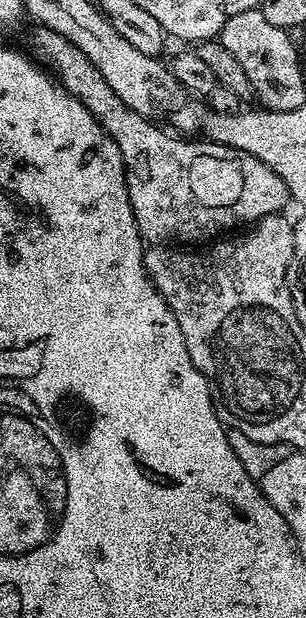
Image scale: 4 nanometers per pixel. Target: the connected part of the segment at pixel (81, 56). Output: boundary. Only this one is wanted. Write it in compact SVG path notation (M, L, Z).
M35 25L32 28L30 50L36 56L39 54L48 68L55 67L54 74L58 82L70 85L71 94L81 100L89 113L93 113L95 120L103 126L105 134L117 145L125 169L133 217L140 235L148 244L199 245L204 241L214 240L220 233L230 232L235 229L230 227L235 227L238 223L254 225L267 215L278 215L284 210L283 206L289 203L285 181L281 181L281 177L277 177L277 173L273 173L269 165L249 153L231 155L231 147L228 151L219 151L223 159L219 159L219 167L215 167L215 155L211 155L211 151L215 151L215 143L210 141L203 147L151 147L152 120L141 113L131 115L133 109L129 109L129 105L125 105L125 101L121 101L121 97L117 97L113 89L109 89L97 65L93 65L93 61L89 61L89 57L85 57L85 53L81 53L81 49L73 45L73 41L61 37L61 33L53 33L47 27Z

